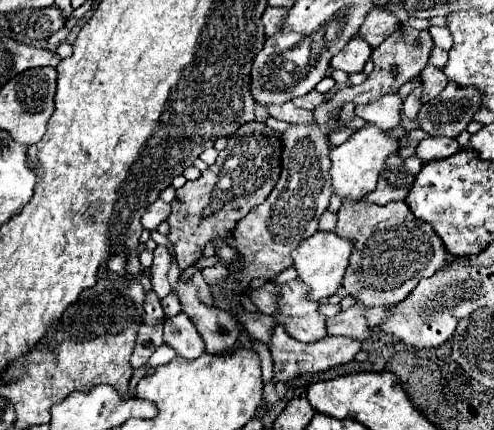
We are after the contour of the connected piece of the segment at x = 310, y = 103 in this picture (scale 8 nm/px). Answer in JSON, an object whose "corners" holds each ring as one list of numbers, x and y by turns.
{"corners":[[313,89,309,95,293,99,293,103,295,103,297,107,303,107,303,109,315,109,315,107,319,107,321,103,327,103,327,95,321,95,321,93,317,93,317,91]]}

